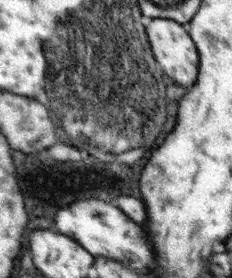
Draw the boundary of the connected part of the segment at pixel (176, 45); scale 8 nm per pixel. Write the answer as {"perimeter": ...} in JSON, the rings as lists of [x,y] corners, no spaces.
{"perimeter":[[[152,19],[147,34],[153,54],[165,74],[185,90],[193,86],[200,60],[196,44],[183,25],[169,19]]]}

